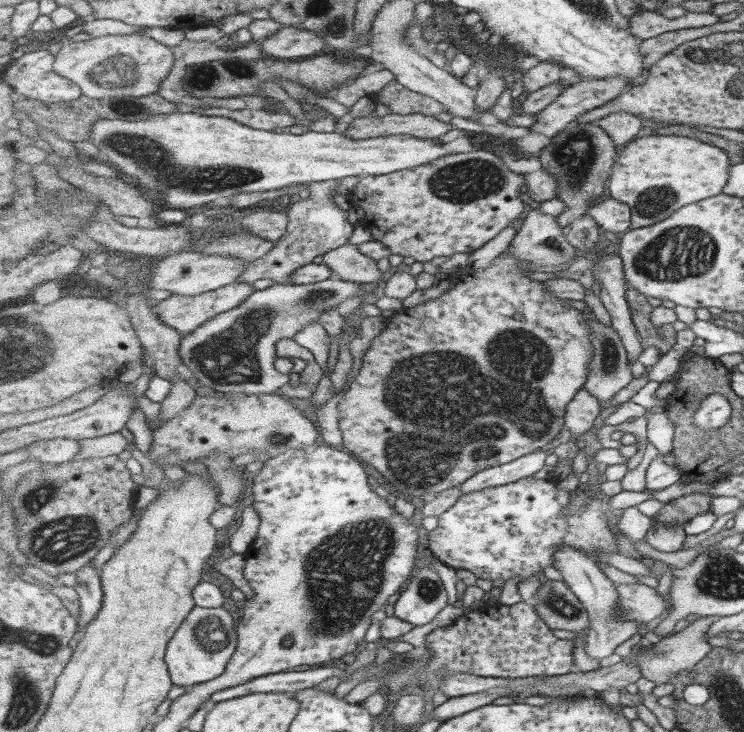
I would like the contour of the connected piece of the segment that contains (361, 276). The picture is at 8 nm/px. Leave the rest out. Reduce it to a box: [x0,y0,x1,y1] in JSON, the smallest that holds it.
[324,244,384,284]

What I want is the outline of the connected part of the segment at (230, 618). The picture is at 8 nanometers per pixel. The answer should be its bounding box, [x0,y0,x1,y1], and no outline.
[167,605,240,689]

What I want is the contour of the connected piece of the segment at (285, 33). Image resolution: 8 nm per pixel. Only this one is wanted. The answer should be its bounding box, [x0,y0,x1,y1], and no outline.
[262,27,329,60]

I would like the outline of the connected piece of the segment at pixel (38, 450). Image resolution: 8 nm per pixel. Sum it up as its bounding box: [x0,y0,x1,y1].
[30,438,82,465]

